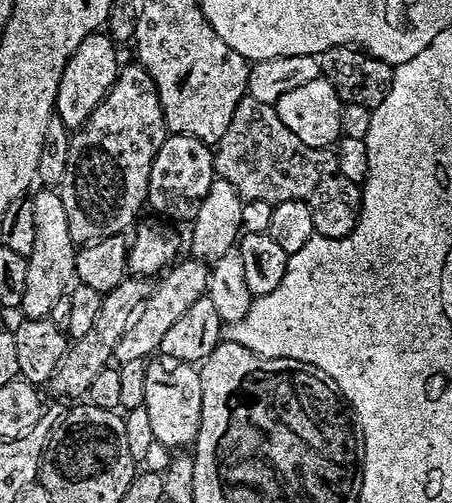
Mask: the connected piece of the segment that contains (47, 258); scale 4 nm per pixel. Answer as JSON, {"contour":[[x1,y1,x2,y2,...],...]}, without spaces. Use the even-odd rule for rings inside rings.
{"contour":[[42,187,39,190,38,194,29,198,32,203,32,219,36,222,36,240,29,257,26,258,27,283,20,306,21,312,26,312,23,314,27,318,49,318,52,303,67,296,75,280,76,242,72,239,72,231,68,231,68,211,64,211,61,192,50,187]]}

